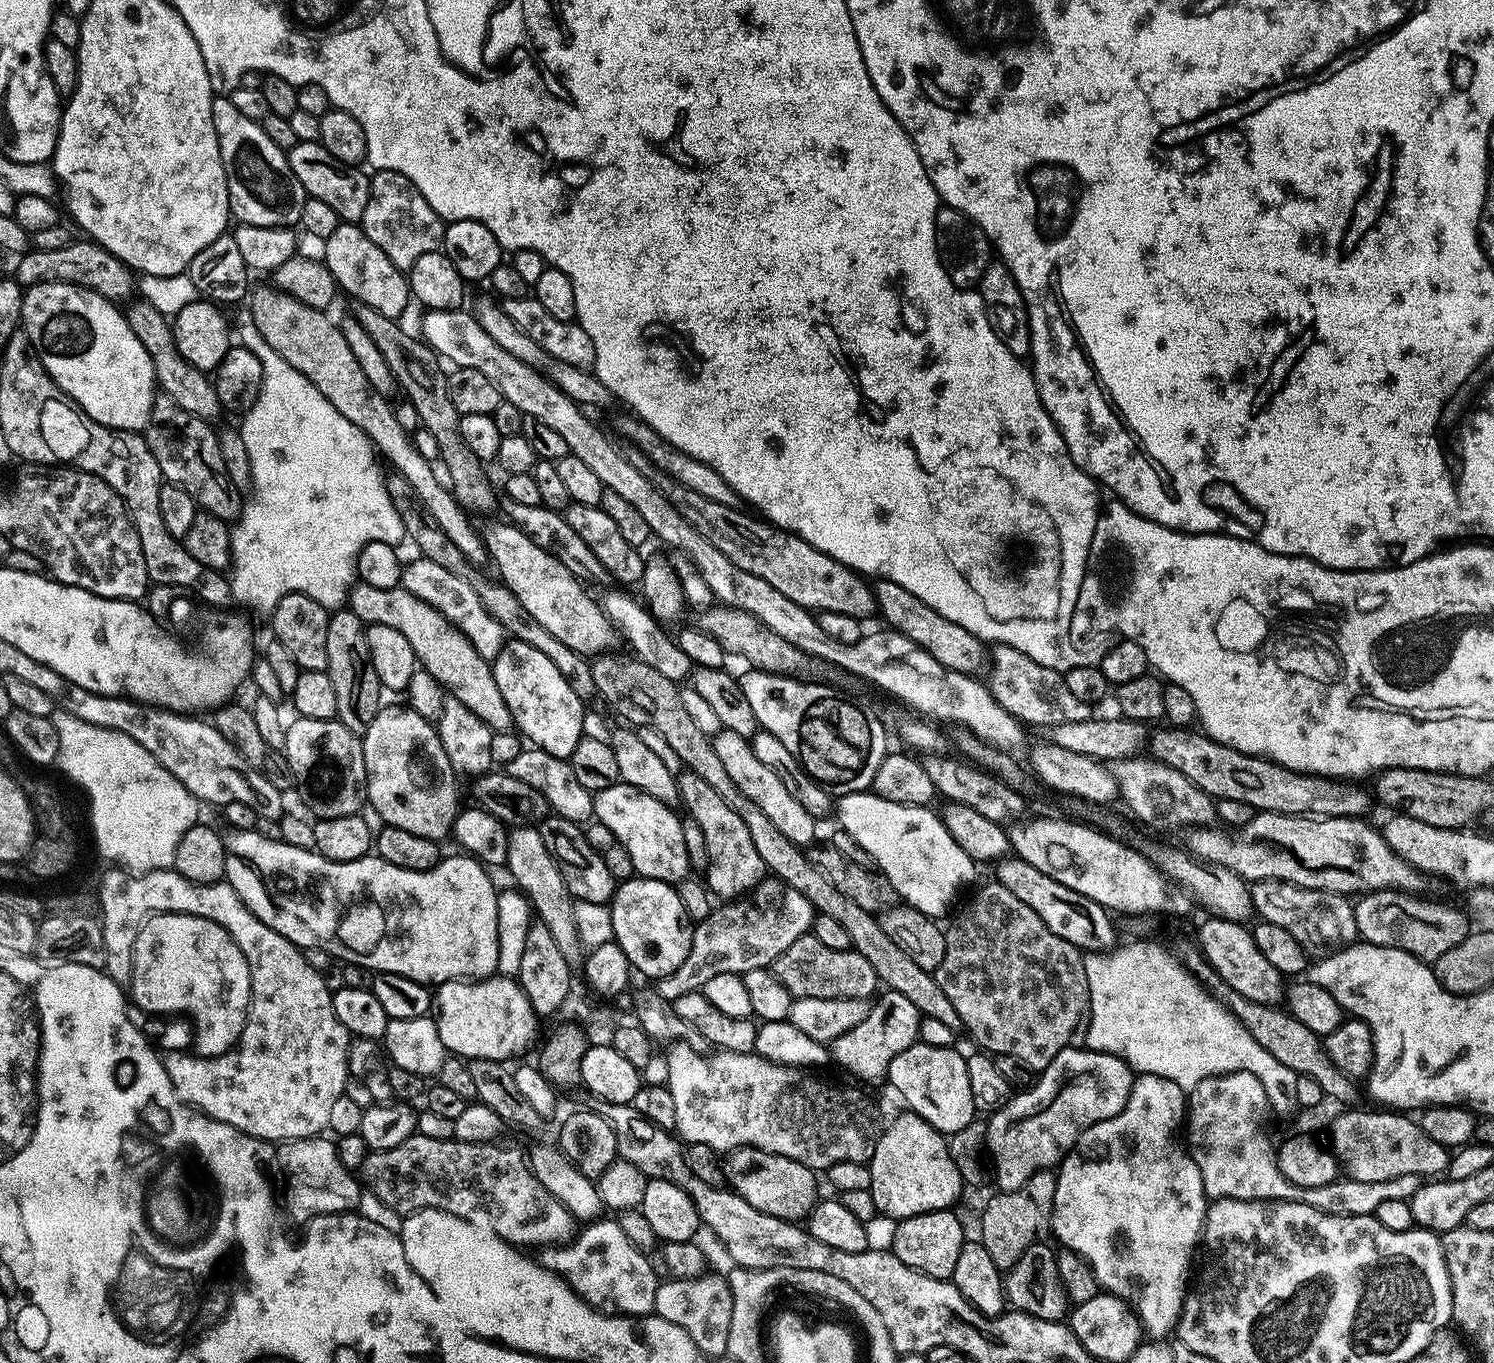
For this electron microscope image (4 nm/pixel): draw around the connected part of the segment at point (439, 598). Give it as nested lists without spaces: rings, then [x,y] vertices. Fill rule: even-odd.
[[[423,558],[415,559],[409,564],[407,561],[403,565],[403,588],[410,590],[410,594],[414,594],[422,602],[426,602],[435,612],[439,612],[456,631],[472,643],[474,650],[481,658],[489,662],[495,660],[496,655],[504,648],[506,633],[503,626],[488,613],[480,596],[474,590],[474,586],[470,586],[470,582],[458,578],[458,574],[450,574],[450,570],[438,566],[438,562],[430,562]]]

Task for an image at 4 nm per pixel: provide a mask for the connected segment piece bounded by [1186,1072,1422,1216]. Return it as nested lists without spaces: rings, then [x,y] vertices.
[[[1223,1072],[1220,1076],[1211,1076],[1198,1086],[1190,1089],[1186,1096],[1186,1151],[1202,1174],[1202,1186],[1209,1201],[1214,1200],[1256,1200],[1263,1202],[1281,1202],[1309,1204],[1323,1212],[1335,1216],[1370,1216],[1377,1210],[1381,1202],[1391,1200],[1411,1201],[1412,1195],[1420,1189],[1421,1177],[1404,1174],[1402,1178],[1390,1178],[1390,1182],[1358,1182],[1351,1178],[1341,1178],[1330,1182],[1324,1188],[1304,1189],[1296,1186],[1282,1174],[1276,1161],[1277,1145],[1272,1144],[1272,1136],[1268,1133],[1268,1116],[1270,1105],[1266,1098],[1266,1090],[1262,1090],[1262,1082],[1249,1072]]]

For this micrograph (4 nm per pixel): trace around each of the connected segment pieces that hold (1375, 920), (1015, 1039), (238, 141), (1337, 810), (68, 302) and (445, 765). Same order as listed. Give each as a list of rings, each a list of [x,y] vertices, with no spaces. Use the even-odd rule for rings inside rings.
[[[1390,888],[1363,893],[1354,904],[1359,939],[1366,944],[1377,944],[1380,948],[1406,950],[1406,954],[1414,954],[1414,958],[1425,962],[1442,958],[1446,950],[1467,938],[1470,921],[1461,909],[1459,912],[1456,908],[1420,899],[1424,898],[1407,892],[1393,892]]]
[[[998,882],[984,884],[973,894],[972,901],[953,918],[952,925],[947,925],[944,937],[946,938],[946,958],[942,958],[942,966],[936,968],[934,975],[938,986],[942,986],[942,994],[950,998],[963,1031],[968,1031],[980,1043],[977,1045],[989,1054],[995,1054],[997,1057],[1009,1056],[1010,1059],[1017,1060],[1028,1068],[1036,1068],[1035,1070],[1043,1070],[1046,1066],[1050,1066],[1050,1062],[1054,1062],[1056,1055],[1073,1043],[1072,1035],[1075,1034],[1076,1027],[1080,1023],[1080,1027],[1085,1023],[1090,1012],[1086,966],[1080,949],[1066,942],[1066,938],[1058,938],[1058,934],[1054,934],[1054,930],[1050,930],[1050,926],[1046,926],[1046,922],[1042,922],[1042,918],[1038,918],[1038,914],[1034,914],[1034,910],[1030,910],[1026,902],[1022,902],[1022,898],[1014,898],[1014,894]]]
[[[220,94],[213,99],[212,117],[218,134],[218,150],[222,150],[222,162],[228,175],[231,215],[239,223],[250,226],[286,228],[299,225],[306,193],[302,182],[294,178],[294,170],[290,170],[287,151],[266,138],[263,123],[242,118],[227,95]]]
[[[1169,727],[1168,732],[1158,732],[1150,738],[1151,755],[1161,764],[1186,774],[1194,786],[1211,796],[1213,801],[1234,799],[1249,803],[1256,812],[1281,812],[1287,816],[1311,814],[1317,818],[1325,816],[1359,817],[1368,800],[1356,788],[1338,786],[1336,782],[1311,774],[1291,772],[1263,756],[1248,756],[1245,752],[1219,744],[1209,736],[1197,734],[1183,728]]]
[[[33,284],[24,293],[22,331],[30,338],[52,381],[72,403],[94,418],[94,422],[108,428],[120,428],[123,432],[140,432],[151,421],[152,403],[156,401],[158,387],[151,356],[129,326],[127,315],[120,311],[111,300],[102,298],[102,294],[79,288],[76,284]]]
[[[384,706],[363,732],[362,743],[368,779],[367,803],[384,819],[383,823],[389,828],[418,834],[418,838],[447,841],[458,811],[458,772],[450,758],[446,758],[433,721],[422,718],[407,706]]]

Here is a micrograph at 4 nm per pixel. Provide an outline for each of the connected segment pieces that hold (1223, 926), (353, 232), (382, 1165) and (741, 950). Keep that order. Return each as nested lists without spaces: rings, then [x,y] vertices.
[[[1208,918],[1194,937],[1200,953],[1208,959],[1210,967],[1216,971],[1238,994],[1250,998],[1259,1004],[1277,1005],[1282,998],[1285,989],[1285,977],[1280,975],[1266,958],[1258,950],[1253,941],[1252,933],[1243,923],[1234,920],[1222,920],[1219,918]]]
[[[342,222],[334,234],[322,242],[322,248],[322,263],[336,279],[336,287],[341,293],[349,292],[351,299],[366,303],[386,318],[397,321],[401,319],[410,305],[408,277],[401,268],[394,266],[394,262],[390,262],[390,258],[386,258],[386,254],[382,254],[382,250],[378,250],[378,246],[374,246],[374,242],[370,242],[370,238],[366,238],[359,224]]]
[[[414,1134],[398,1146],[381,1152],[369,1151],[366,1162],[358,1169],[363,1187],[373,1192],[394,1211],[407,1214],[418,1208],[440,1208],[443,1212],[454,1214],[474,1226],[482,1226],[496,1236],[507,1240],[513,1246],[540,1244],[552,1246],[559,1242],[568,1242],[574,1236],[574,1217],[538,1182],[536,1173],[530,1167],[529,1157],[524,1157],[520,1148],[503,1148],[500,1142],[475,1144],[458,1139],[439,1140]]]
[[[775,878],[762,880],[747,898],[721,903],[712,914],[716,917],[716,920],[708,917],[712,921],[712,936],[708,936],[708,928],[697,923],[692,929],[690,954],[686,954],[686,962],[682,962],[674,974],[661,976],[655,981],[654,991],[667,1002],[703,989],[704,984],[717,974],[739,976],[750,970],[768,968],[786,950],[790,950],[798,938],[811,933],[814,919],[811,902],[798,894],[794,886]]]

